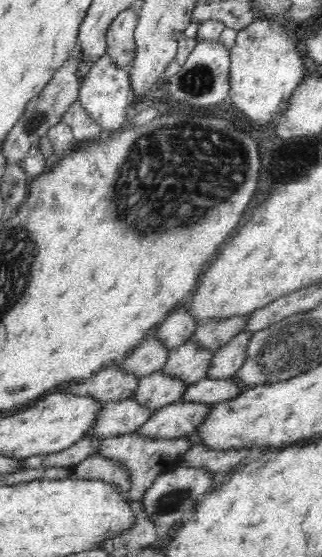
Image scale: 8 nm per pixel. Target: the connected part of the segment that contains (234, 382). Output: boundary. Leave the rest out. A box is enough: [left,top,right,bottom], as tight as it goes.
[185,377,248,403]

